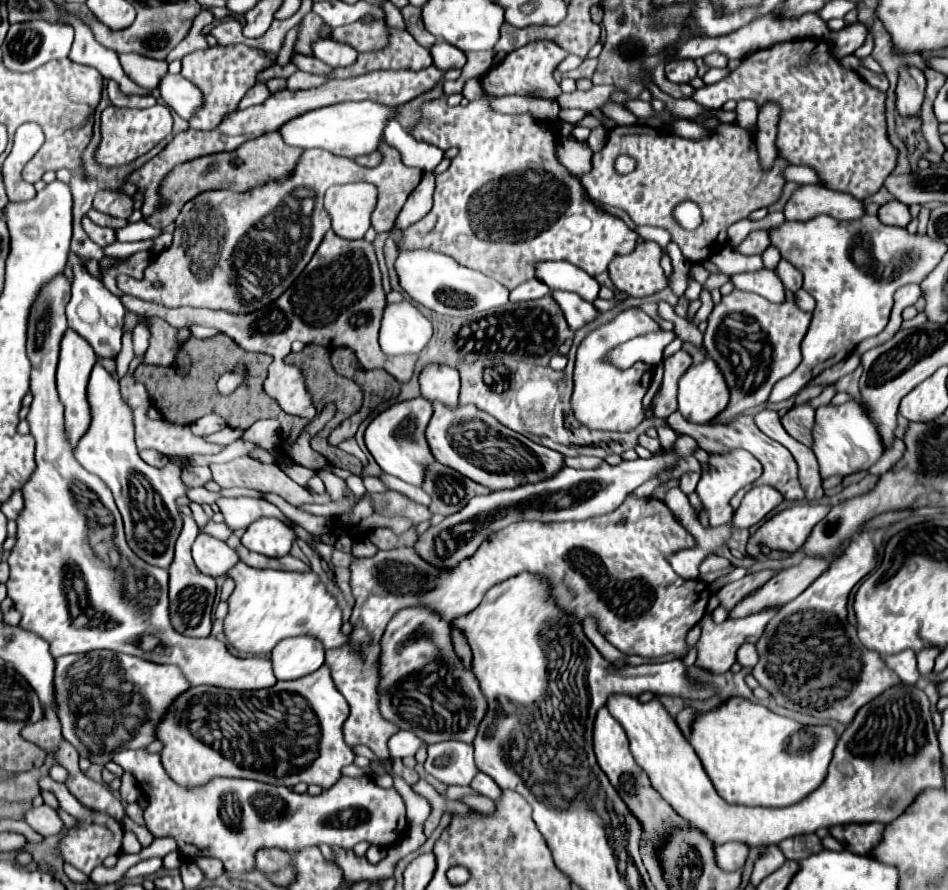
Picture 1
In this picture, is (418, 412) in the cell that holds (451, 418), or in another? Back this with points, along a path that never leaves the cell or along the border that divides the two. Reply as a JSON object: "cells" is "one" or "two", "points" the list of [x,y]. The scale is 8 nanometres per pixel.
{"cells":"two","points":[[433,402],[434,412],[426,429],[426,437],[428,438],[430,449],[433,449],[437,462]]}

